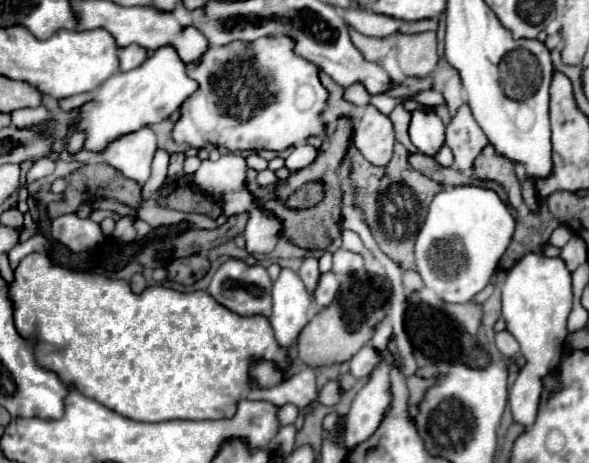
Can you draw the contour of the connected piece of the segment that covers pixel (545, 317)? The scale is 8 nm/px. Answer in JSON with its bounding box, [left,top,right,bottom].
[501,253,571,427]

